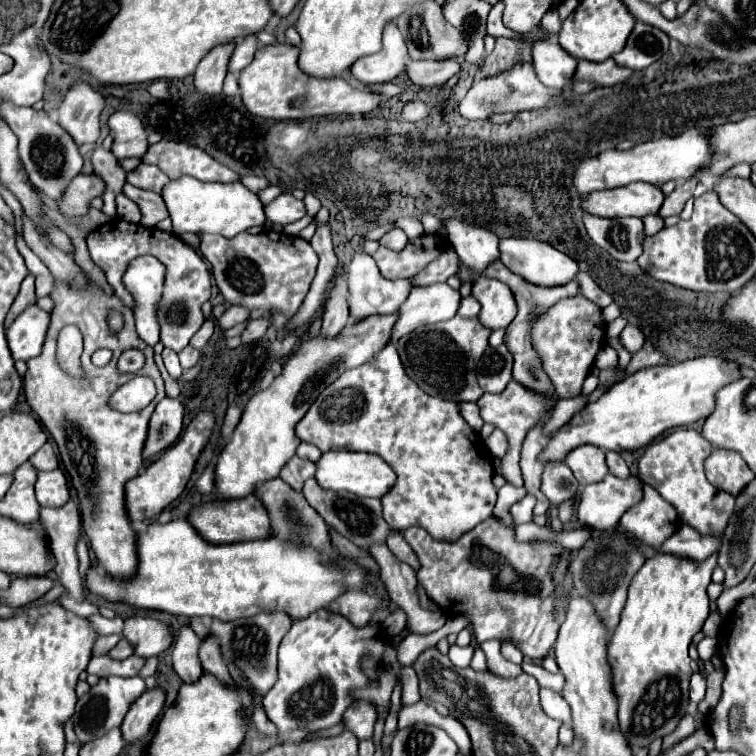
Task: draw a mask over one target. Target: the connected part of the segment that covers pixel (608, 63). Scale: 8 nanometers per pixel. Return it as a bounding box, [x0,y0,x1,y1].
[575,58,633,86]

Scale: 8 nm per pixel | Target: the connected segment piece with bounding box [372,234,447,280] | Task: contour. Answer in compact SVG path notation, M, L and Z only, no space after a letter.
M423 234L419 238L409 240L406 247L399 252L380 246L372 257L384 278L390 280L411 278L419 270L423 270L427 262L435 260L445 250L445 246L447 246L445 236Z

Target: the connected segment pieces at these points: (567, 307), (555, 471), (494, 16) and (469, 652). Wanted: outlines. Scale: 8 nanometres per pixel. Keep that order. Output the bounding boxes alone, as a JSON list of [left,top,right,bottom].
[[533,296,607,398],[543,462,577,504],[487,2,521,38],[447,646,473,668]]

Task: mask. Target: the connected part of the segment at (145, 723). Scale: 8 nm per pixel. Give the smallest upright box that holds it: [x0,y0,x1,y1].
[121,688,165,744]

